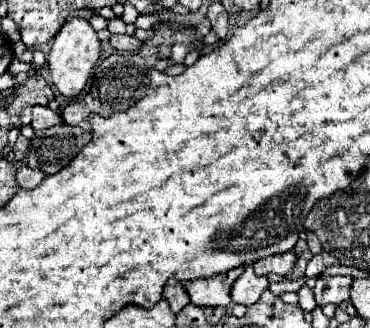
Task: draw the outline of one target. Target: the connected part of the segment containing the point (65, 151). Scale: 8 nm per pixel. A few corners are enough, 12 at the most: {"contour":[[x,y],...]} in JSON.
{"contour":[[62,122],[32,138],[30,168],[60,172],[92,140]]}

